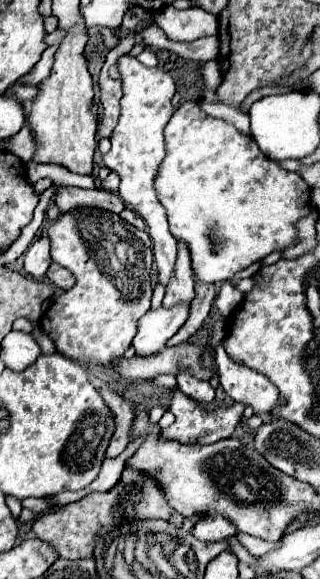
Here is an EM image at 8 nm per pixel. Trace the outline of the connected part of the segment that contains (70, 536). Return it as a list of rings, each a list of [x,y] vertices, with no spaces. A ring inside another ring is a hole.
[[[125,466],[121,480],[109,492],[91,492],[73,504],[47,510],[45,514],[41,514],[41,518],[33,520],[31,530],[35,532],[37,538],[53,542],[61,558],[77,560],[77,558],[93,558],[97,538],[109,528],[119,528],[123,520],[129,522],[133,518],[161,518],[171,524],[177,524],[177,528],[181,528],[183,524],[183,514],[179,514],[169,506],[161,484],[147,472]]]

